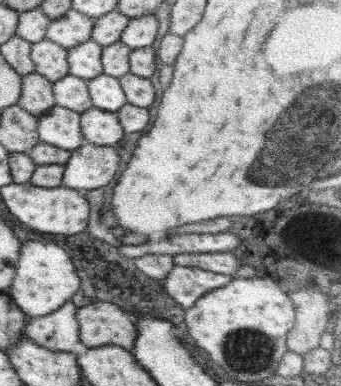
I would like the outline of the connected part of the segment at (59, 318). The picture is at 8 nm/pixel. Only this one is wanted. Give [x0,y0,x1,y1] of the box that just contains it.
[24,301,79,352]

